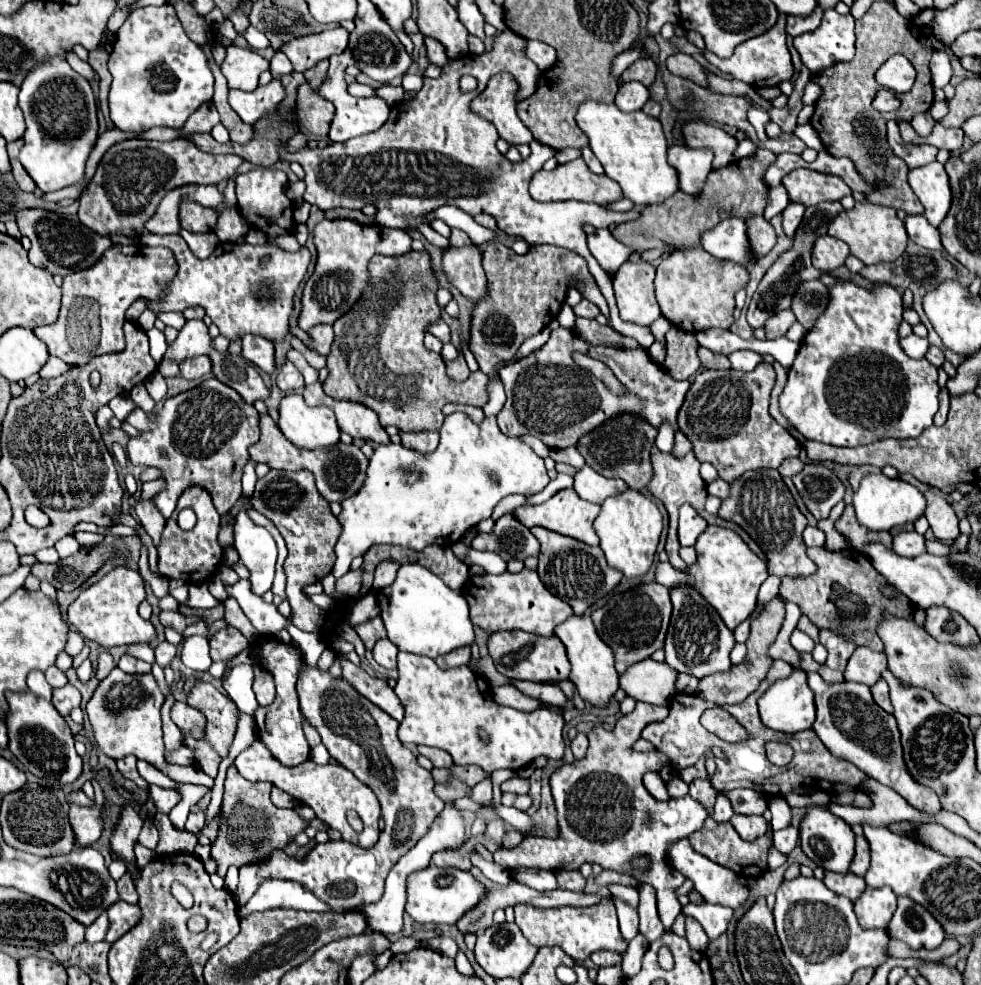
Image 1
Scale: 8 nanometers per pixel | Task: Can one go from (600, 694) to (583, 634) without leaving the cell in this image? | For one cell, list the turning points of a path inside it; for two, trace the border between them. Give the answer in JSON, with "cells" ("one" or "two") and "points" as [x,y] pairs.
{"cells":"one","points":[[597,664]]}

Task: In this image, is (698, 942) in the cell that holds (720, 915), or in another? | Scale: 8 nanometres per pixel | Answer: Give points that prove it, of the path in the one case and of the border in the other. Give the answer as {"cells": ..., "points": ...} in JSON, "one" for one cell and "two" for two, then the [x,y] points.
{"cells":"two","points":[[685,915],[692,916],[692,918],[698,920],[698,922],[702,925],[704,932],[706,932],[706,934],[708,935],[710,943]]}

